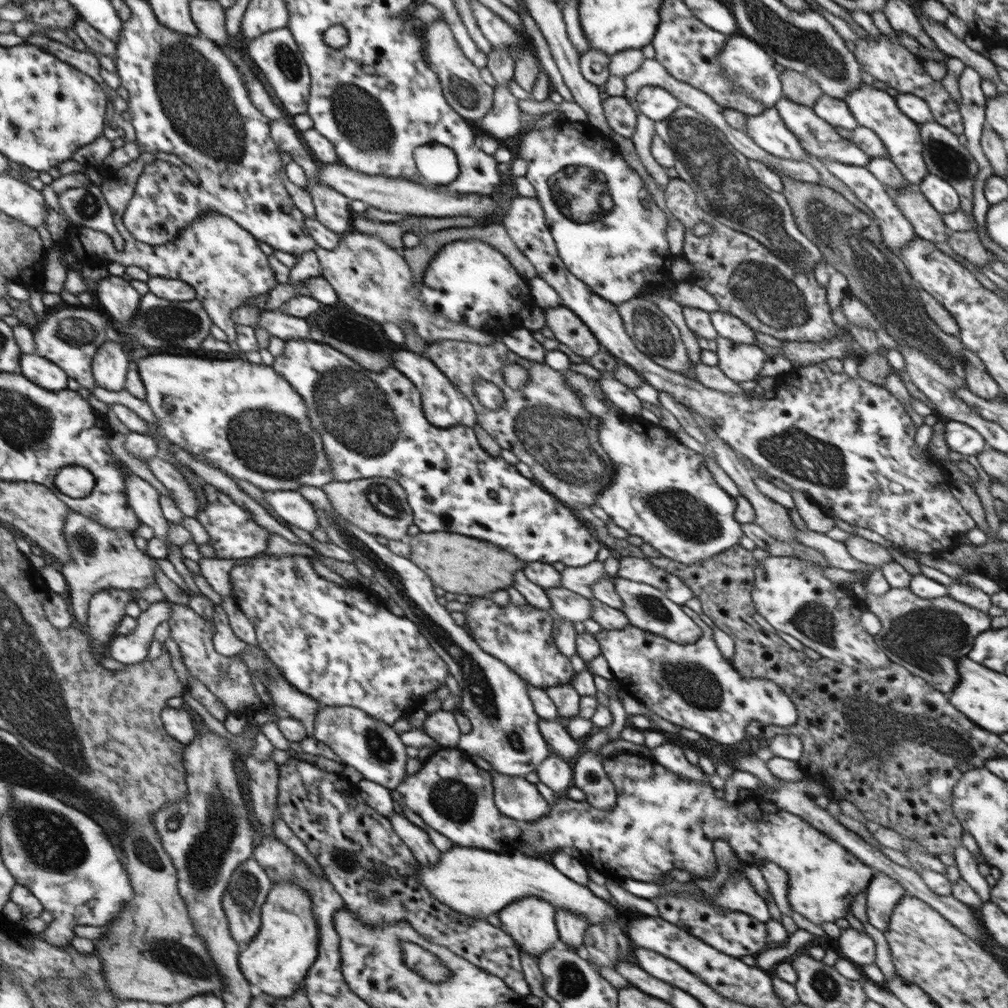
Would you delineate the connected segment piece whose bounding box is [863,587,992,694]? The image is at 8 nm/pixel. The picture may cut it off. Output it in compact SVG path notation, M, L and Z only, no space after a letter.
M909 587L891 588L882 596L867 592L866 600L863 602L867 610L879 616L880 624L882 624L882 630L874 636L874 642L876 642L878 648L886 653L892 663L902 665L908 672L912 672L916 676L922 676L936 690L945 694L948 694L959 681L957 660L967 656L979 633L986 632L992 627L992 617L988 613L983 613L977 608L958 602L949 595L923 599L916 596Z

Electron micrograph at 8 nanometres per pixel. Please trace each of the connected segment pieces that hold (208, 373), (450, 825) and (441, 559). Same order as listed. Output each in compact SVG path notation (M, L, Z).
M172 352L164 354L149 354L135 363L138 367L142 382L144 383L147 398L154 416L157 418L157 423L163 436L167 438L171 444L178 446L191 452L192 454L200 454L206 460L213 462L217 468L224 470L228 474L238 478L238 480L246 480L252 486L264 491L298 491L304 484L309 484L312 487L321 488L326 483L334 481L334 471L330 466L326 451L324 448L323 438L321 434L311 427L311 420L308 416L307 406L304 399L301 398L299 392L292 388L292 385L281 375L278 374L271 366L264 363L250 363L243 354L232 354L228 356L192 356L192 355L174 355Z
M439 747L424 761L422 770L406 777L396 790L391 791L391 797L421 825L428 824L440 834L444 834L456 846L481 848L498 854L510 855L510 852L516 852L516 844L521 838L523 822L503 815L496 808L493 779L491 772L478 768L470 756L460 748Z
M420 532L416 536L410 536L410 540L406 542L412 548L410 560L414 560L414 564L418 564L430 576L432 584L454 594L482 596L494 590L508 588L514 582L514 572L524 570L527 566L524 561L500 547L496 548L494 544L480 544L470 536L454 536L452 532Z

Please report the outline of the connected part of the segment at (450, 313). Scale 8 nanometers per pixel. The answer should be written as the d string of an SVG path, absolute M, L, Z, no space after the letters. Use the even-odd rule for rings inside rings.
M467 239L446 243L429 262L420 294L422 304L435 315L441 315L446 320L471 326L481 331L494 332L500 326L514 326L508 320L518 315L524 308L536 306L529 290L528 280L517 273L511 262L487 242L478 239Z

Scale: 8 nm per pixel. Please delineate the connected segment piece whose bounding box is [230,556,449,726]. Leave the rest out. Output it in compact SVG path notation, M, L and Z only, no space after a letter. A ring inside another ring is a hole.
M256 556L250 564L236 564L232 568L230 586L230 595L254 625L257 645L296 690L321 704L361 708L392 726L405 716L404 710L414 701L446 685L449 668L416 624L388 612L387 608L378 608L364 592L348 594L346 588L319 576L306 556Z

